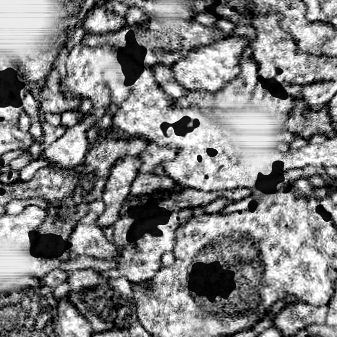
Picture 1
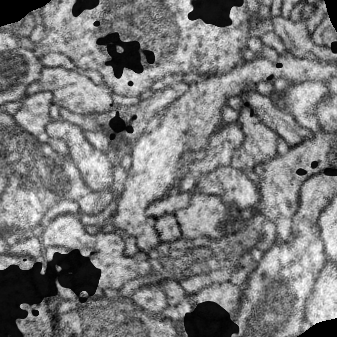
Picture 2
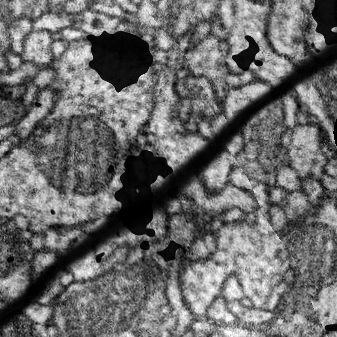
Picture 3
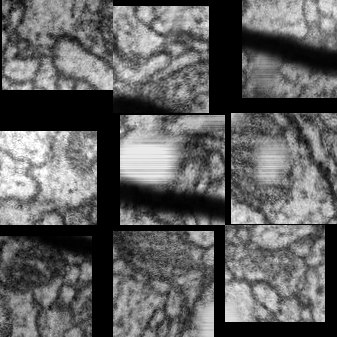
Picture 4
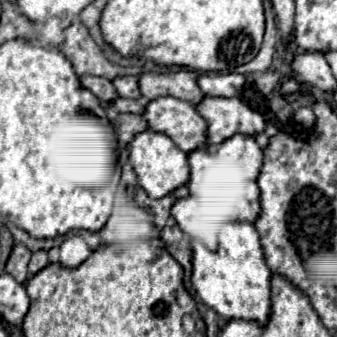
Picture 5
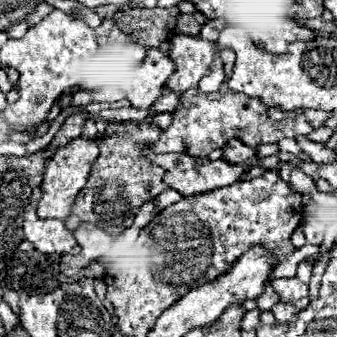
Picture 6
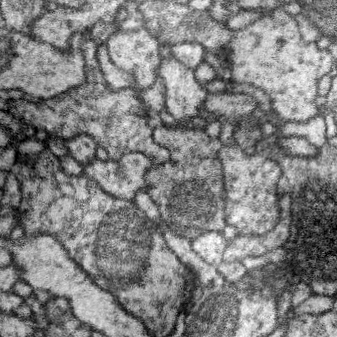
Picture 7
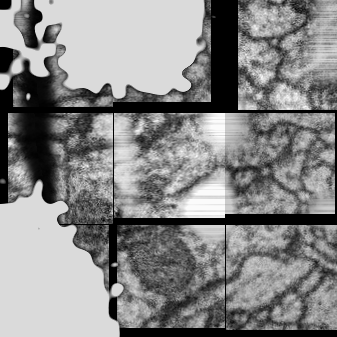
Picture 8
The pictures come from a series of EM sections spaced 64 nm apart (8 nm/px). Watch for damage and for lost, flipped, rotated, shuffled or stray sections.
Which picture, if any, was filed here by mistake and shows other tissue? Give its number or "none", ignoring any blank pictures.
5

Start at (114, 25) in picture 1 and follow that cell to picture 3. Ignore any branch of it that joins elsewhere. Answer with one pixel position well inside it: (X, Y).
(296, 205)

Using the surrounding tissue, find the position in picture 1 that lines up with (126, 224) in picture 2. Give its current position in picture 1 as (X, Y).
(129, 109)

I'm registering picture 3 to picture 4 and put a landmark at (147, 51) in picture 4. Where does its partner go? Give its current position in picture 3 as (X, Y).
(190, 297)

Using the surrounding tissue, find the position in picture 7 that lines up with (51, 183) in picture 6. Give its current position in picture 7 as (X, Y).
(264, 187)

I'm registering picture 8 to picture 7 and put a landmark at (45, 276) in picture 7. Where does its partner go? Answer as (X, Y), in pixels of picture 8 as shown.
(237, 302)

